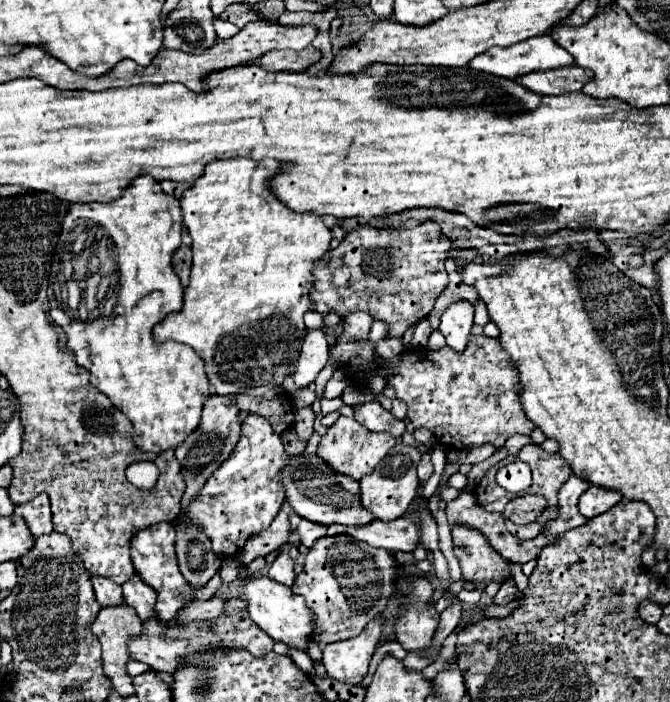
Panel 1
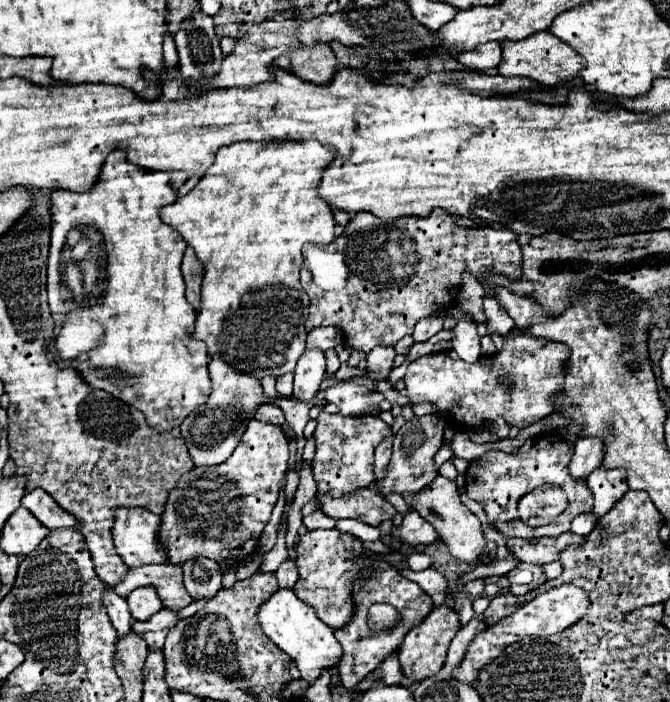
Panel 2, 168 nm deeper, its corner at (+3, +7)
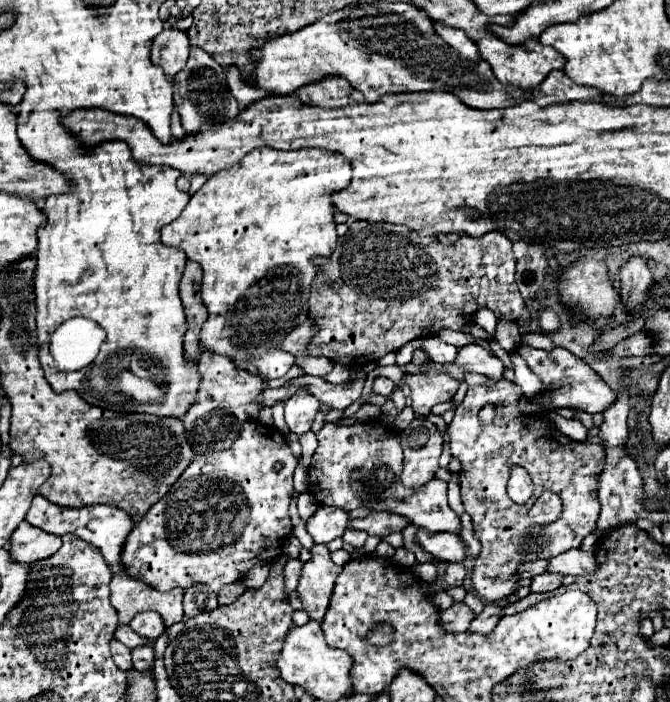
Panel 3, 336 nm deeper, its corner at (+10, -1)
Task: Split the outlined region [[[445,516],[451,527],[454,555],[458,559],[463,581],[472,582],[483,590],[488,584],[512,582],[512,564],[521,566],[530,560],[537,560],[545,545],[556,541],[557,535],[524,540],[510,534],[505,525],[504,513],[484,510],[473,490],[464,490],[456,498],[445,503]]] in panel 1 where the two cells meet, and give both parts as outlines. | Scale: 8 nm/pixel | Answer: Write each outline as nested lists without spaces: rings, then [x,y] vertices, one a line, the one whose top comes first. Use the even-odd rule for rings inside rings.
[[[464,490],[460,492],[456,498],[445,503],[445,516],[449,527],[456,527],[456,525],[469,526],[469,528],[474,528],[475,531],[480,532],[486,537],[492,549],[496,550],[500,556],[503,556],[504,559],[513,562],[521,566],[522,564],[527,563],[530,560],[537,560],[540,551],[544,548],[545,545],[556,541],[557,535],[553,536],[543,536],[539,535],[536,538],[524,540],[517,538],[510,534],[505,525],[505,516],[504,513],[492,513],[488,510],[484,510],[476,497],[474,497],[473,490]]]
[[[469,526],[451,527],[454,555],[458,559],[463,581],[483,590],[488,584],[512,582],[513,562],[492,549],[486,537]]]

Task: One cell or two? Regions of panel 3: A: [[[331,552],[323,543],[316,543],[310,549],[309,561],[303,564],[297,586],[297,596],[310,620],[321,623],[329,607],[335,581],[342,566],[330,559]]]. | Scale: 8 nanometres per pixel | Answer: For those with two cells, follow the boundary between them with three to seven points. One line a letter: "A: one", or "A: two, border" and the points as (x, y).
A: one

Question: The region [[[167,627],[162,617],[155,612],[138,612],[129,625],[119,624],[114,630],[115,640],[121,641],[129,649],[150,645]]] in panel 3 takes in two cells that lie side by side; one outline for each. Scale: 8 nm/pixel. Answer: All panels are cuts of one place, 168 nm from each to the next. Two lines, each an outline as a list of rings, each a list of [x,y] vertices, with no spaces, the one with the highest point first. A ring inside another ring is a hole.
[[[138,612],[130,621],[129,627],[138,633],[138,636],[145,637],[150,642],[153,642],[167,629],[162,617],[155,612]]]
[[[119,624],[116,630],[114,630],[113,638],[117,641],[121,641],[123,645],[126,645],[126,647],[131,650],[137,649],[138,646],[152,644],[152,642],[145,637],[138,636],[138,633],[135,633],[129,625],[123,624]]]

